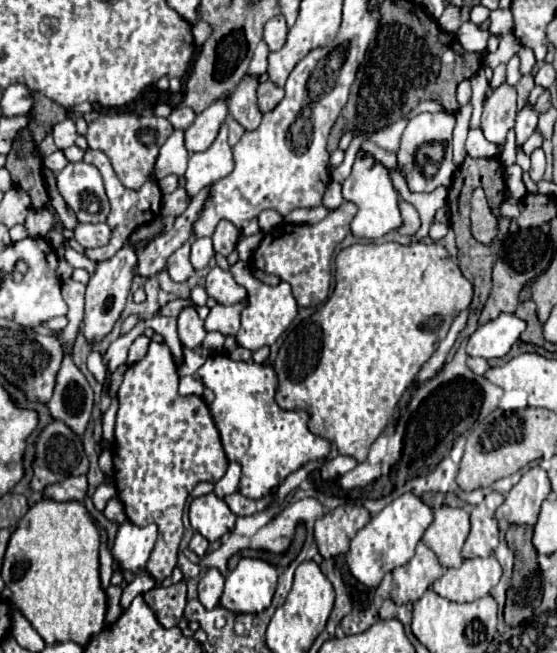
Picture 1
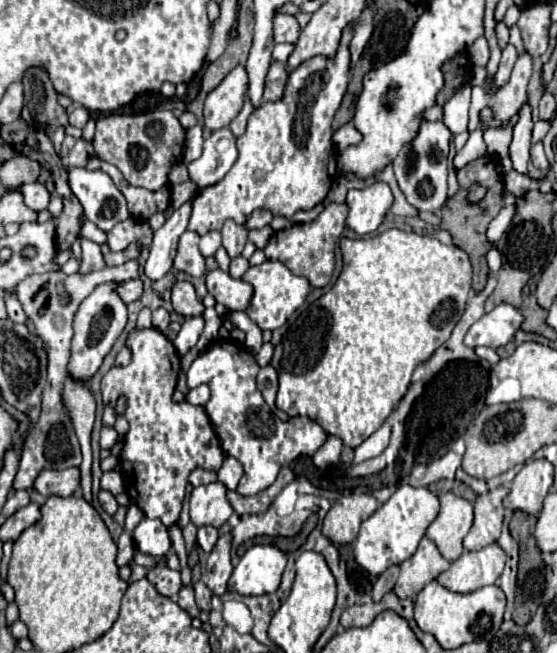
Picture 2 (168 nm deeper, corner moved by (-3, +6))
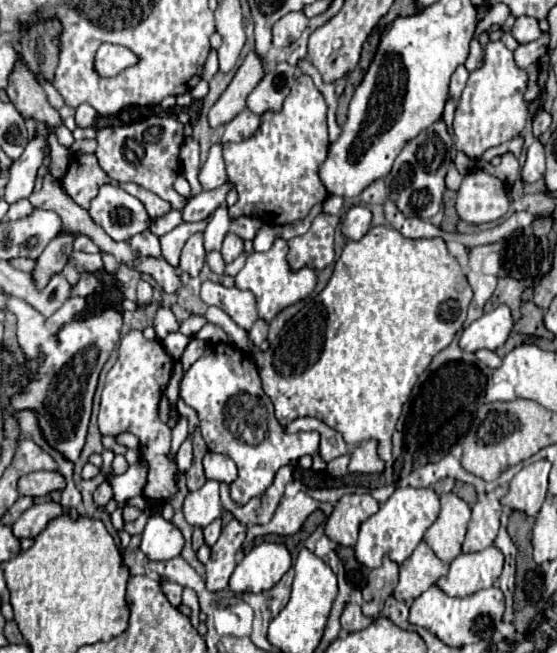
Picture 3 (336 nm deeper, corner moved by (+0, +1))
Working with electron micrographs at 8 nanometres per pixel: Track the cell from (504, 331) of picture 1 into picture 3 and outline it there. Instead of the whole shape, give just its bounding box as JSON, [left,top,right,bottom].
[459,305,513,353]

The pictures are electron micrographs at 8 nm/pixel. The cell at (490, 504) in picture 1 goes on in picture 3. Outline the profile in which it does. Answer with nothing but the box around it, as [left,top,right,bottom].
[463,491,501,553]

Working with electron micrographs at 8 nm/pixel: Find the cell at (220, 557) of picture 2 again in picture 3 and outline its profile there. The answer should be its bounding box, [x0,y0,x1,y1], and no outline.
[205,519,245,591]

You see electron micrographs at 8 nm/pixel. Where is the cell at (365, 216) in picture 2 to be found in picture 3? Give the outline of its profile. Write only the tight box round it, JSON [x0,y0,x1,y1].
[341,205,371,241]

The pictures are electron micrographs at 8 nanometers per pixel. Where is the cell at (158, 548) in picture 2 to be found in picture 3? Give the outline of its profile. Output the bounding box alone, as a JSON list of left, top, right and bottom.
[141,515,183,561]

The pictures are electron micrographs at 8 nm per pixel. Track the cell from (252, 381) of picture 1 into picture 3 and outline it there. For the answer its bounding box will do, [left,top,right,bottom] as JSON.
[181,343,319,505]

